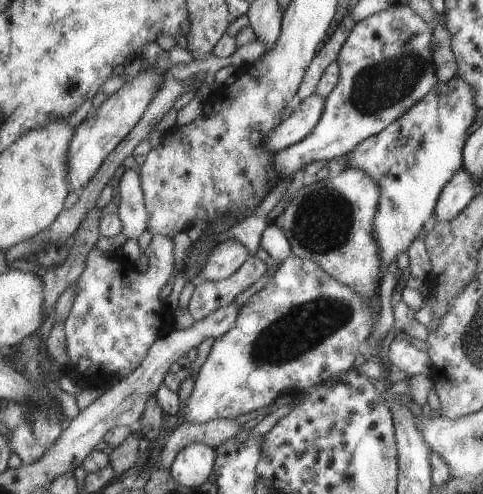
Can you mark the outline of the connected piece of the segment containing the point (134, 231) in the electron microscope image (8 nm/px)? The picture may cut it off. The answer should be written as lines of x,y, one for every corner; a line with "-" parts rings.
139,169
127,170
121,180
117,212
122,218
122,234
128,238
138,238
149,226
146,200
142,186
142,173

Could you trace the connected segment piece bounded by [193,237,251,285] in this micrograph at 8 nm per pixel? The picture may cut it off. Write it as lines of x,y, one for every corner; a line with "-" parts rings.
234,238
221,241
211,252
205,268
199,270
193,285
233,276
250,256
247,248

